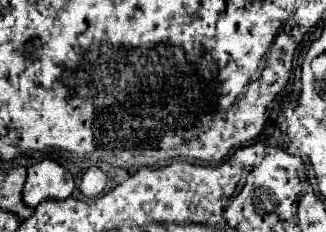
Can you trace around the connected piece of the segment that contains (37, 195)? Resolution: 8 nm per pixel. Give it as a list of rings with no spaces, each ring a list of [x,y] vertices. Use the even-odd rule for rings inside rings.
[[[44,159],[28,167],[28,179],[22,199],[28,207],[36,207],[42,199],[64,199],[74,191],[74,177],[58,161]]]

